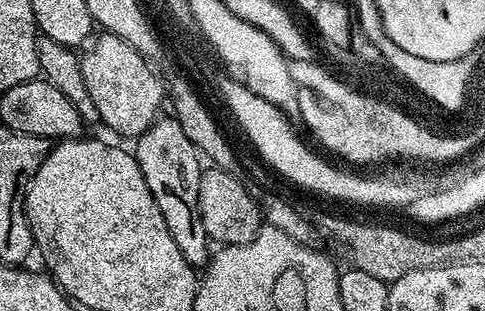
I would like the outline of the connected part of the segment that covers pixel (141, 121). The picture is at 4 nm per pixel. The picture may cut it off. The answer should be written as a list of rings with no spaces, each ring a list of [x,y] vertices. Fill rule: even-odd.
[[[96,34],[87,49],[81,55],[81,74],[89,97],[93,97],[93,105],[97,105],[99,123],[119,135],[128,135],[128,140],[138,139],[160,118],[162,111],[159,110],[165,107],[164,80],[162,83],[148,59],[137,53],[133,45],[121,41],[121,37]]]

